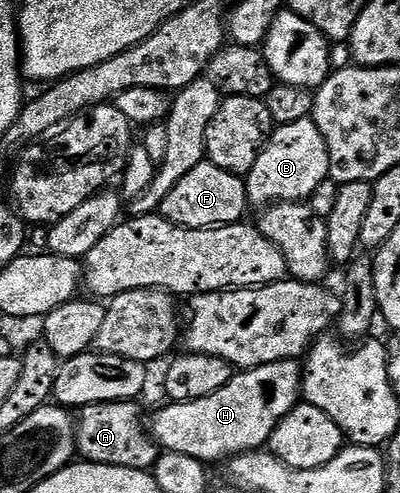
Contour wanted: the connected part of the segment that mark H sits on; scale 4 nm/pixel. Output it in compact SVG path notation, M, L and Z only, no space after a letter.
M292 358L234 373L233 379L211 396L165 404L153 422L151 418L151 433L162 451L183 452L183 456L195 456L206 464L262 449L283 416L299 405L302 373L302 363Z

